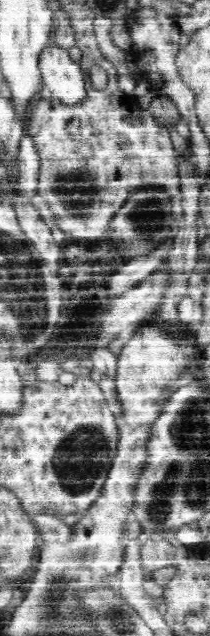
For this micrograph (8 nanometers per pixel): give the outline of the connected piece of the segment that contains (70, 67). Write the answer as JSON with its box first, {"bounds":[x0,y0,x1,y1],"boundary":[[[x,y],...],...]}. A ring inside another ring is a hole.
{"bounds":[41,45,89,108],"boundary":[[[49,45],[41,54],[41,73],[54,100],[70,108],[87,104],[89,93],[84,85],[83,70],[71,60],[67,50]]]}

